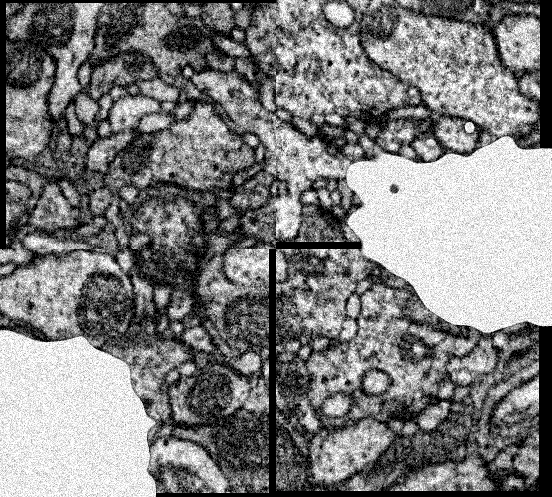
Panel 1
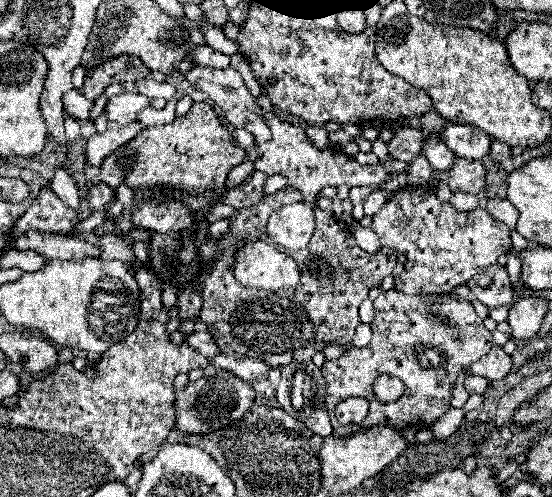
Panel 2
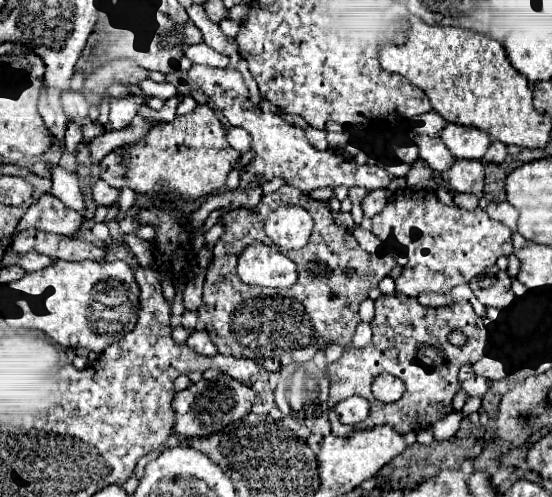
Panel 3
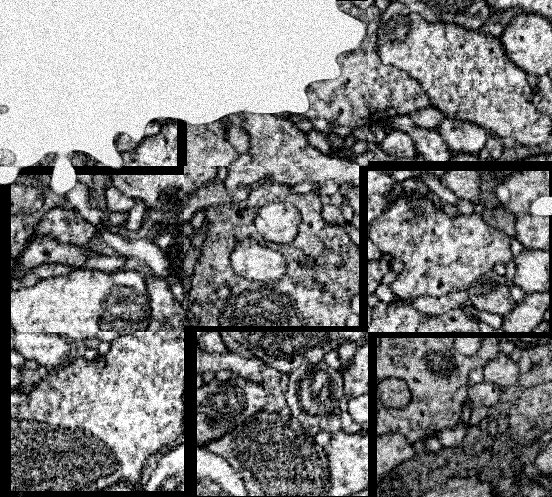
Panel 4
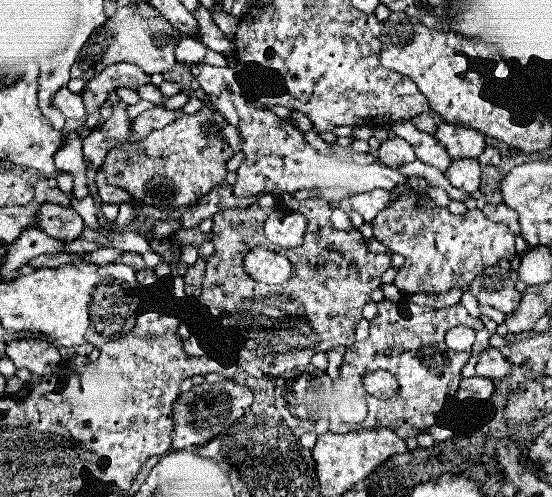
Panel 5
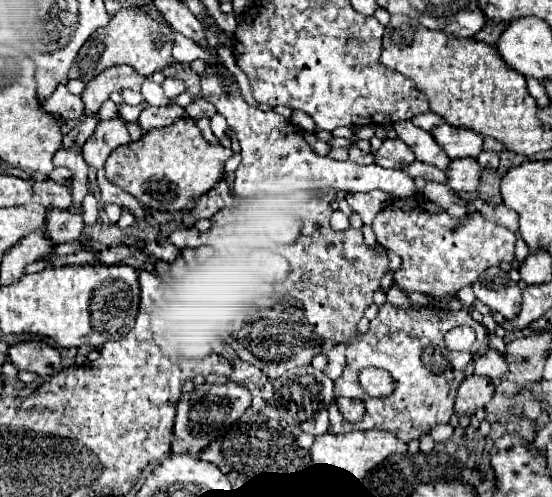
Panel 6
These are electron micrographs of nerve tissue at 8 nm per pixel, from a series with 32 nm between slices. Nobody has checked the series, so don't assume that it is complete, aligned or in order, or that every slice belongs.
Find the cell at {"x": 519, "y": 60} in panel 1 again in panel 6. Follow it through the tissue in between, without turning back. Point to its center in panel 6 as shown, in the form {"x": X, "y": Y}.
{"x": 528, "y": 45}

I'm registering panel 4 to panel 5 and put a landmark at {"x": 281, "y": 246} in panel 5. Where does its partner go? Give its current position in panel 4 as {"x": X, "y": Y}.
{"x": 271, "y": 240}

